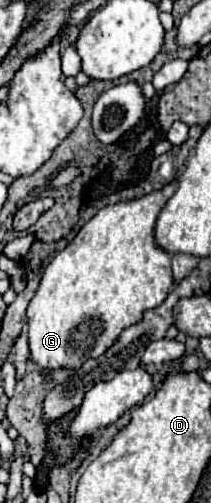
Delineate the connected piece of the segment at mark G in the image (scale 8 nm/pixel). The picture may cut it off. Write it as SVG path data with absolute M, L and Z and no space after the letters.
M178 181L166 183L162 189L152 191L138 199L120 201L100 209L76 237L56 253L56 257L44 269L40 287L28 305L28 343L30 357L40 369L52 367L80 367L88 357L100 357L112 341L128 327L140 321L144 309L158 307L170 289L174 287L170 261L172 255L166 253L154 241L154 227L160 209L178 189Z

